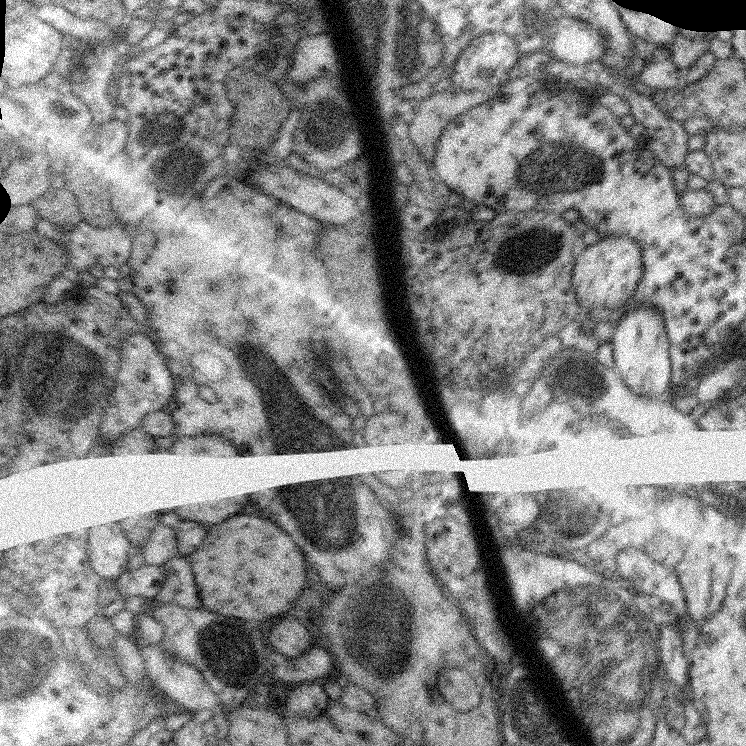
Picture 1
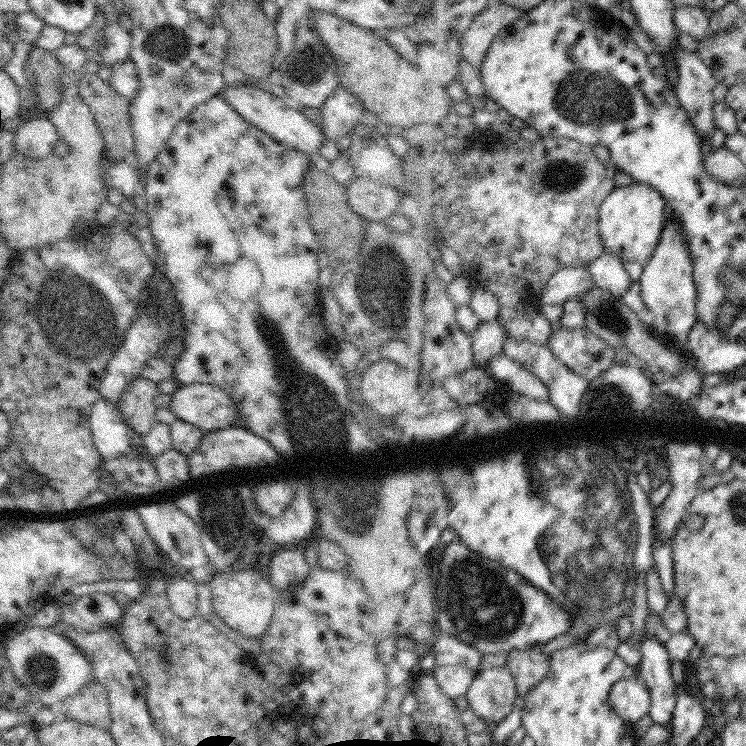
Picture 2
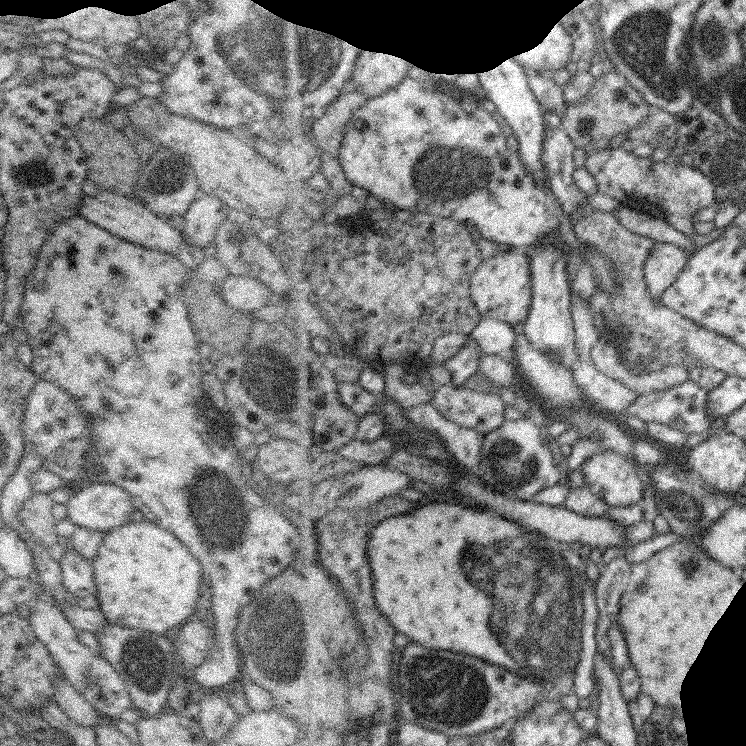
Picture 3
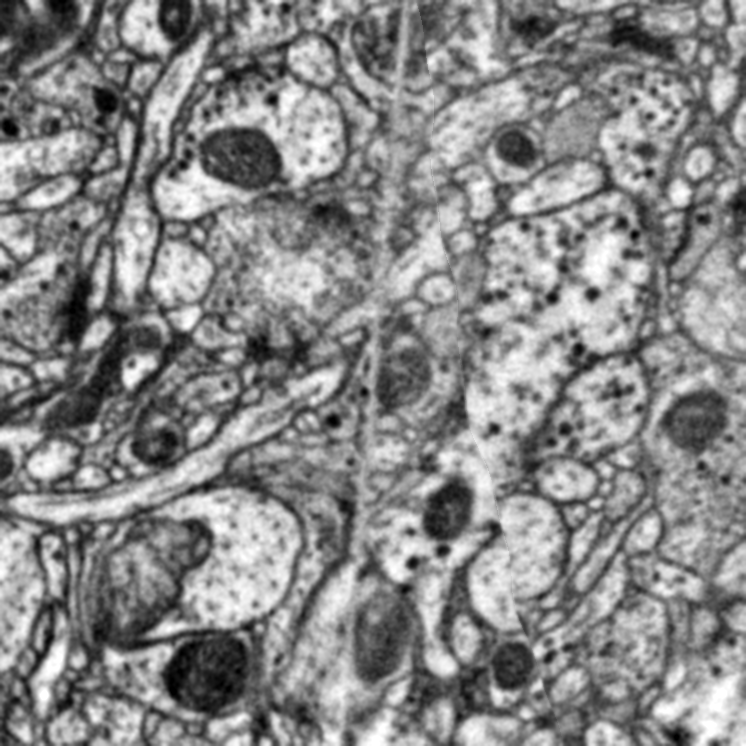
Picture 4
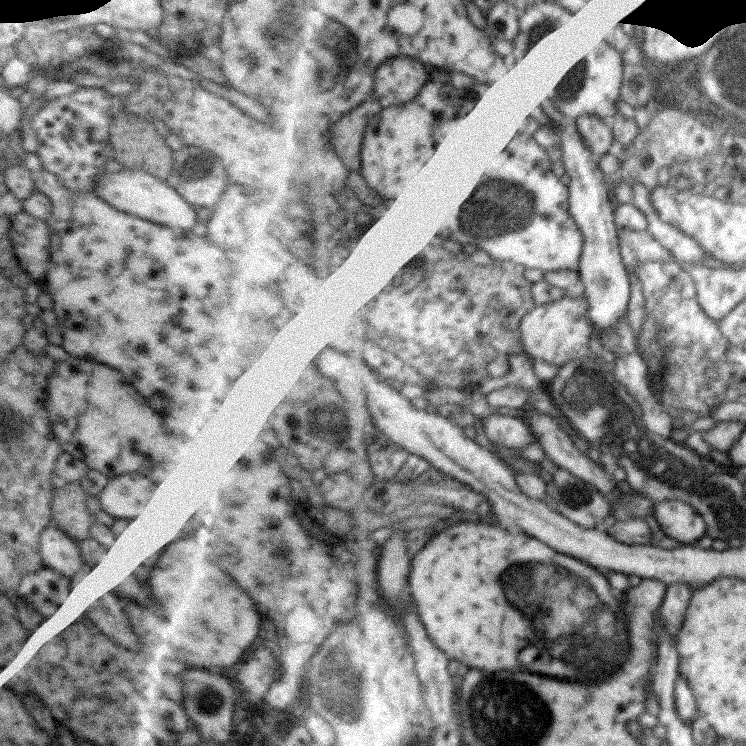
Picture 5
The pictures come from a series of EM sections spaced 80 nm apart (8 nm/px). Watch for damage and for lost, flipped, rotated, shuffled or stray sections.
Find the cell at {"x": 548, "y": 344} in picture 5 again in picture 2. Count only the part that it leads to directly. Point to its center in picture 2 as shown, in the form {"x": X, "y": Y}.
{"x": 631, "y": 221}

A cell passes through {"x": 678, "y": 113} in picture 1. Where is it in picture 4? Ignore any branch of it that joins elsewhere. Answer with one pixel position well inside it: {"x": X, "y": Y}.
{"x": 75, "y": 83}

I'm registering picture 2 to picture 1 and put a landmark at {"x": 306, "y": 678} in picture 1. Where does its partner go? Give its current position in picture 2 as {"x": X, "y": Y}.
{"x": 290, "y": 539}

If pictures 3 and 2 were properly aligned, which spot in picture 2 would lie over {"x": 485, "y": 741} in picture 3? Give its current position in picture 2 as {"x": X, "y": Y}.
{"x": 520, "y": 666}

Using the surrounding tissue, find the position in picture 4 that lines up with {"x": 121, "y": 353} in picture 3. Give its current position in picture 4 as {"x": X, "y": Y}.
{"x": 549, "y": 324}

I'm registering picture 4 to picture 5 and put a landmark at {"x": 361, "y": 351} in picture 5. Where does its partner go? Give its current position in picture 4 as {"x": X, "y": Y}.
{"x": 373, "y": 309}

